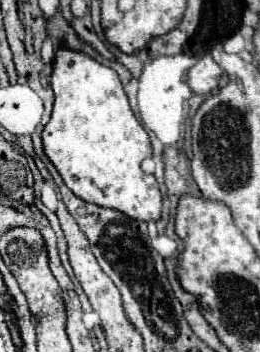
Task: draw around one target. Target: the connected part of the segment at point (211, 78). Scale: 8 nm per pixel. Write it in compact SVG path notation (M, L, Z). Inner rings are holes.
M207 53L207 55L203 55L199 61L197 61L197 65L193 65L191 69L189 69L189 87L191 87L191 91L193 93L203 93L203 95L207 95L207 93L211 93L211 91L215 91L217 87L219 87L219 81L221 81L221 75L223 75L223 69L215 63L215 59Z

